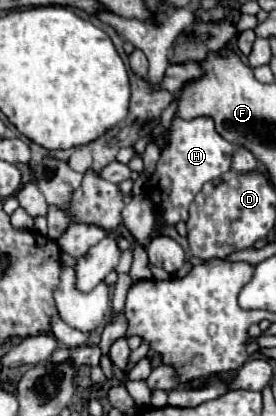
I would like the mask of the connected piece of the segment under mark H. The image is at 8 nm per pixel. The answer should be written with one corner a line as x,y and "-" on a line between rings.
175,118
171,122
169,142
163,146
157,170
153,174
153,178
157,178
157,186
151,188
151,200
161,210
163,220
171,226
177,224
179,220
187,220
189,204
193,202
201,186
227,172
231,168
231,156
233,156
233,146
215,132
213,120
195,118
187,122

